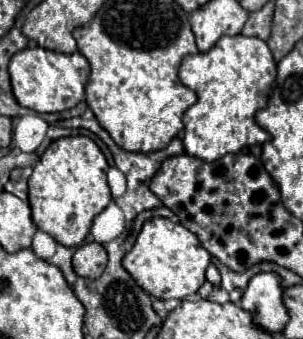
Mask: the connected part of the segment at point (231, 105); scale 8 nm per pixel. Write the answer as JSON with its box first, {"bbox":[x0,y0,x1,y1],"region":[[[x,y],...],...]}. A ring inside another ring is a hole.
{"bbox":[179,35,277,163],"region":[[[223,35],[207,53],[187,55],[179,67],[179,79],[197,93],[197,103],[183,115],[185,151],[213,163],[225,153],[237,153],[243,147],[269,141],[271,135],[255,123],[253,115],[267,107],[267,97],[275,77],[277,65],[267,43],[259,37]]]}

